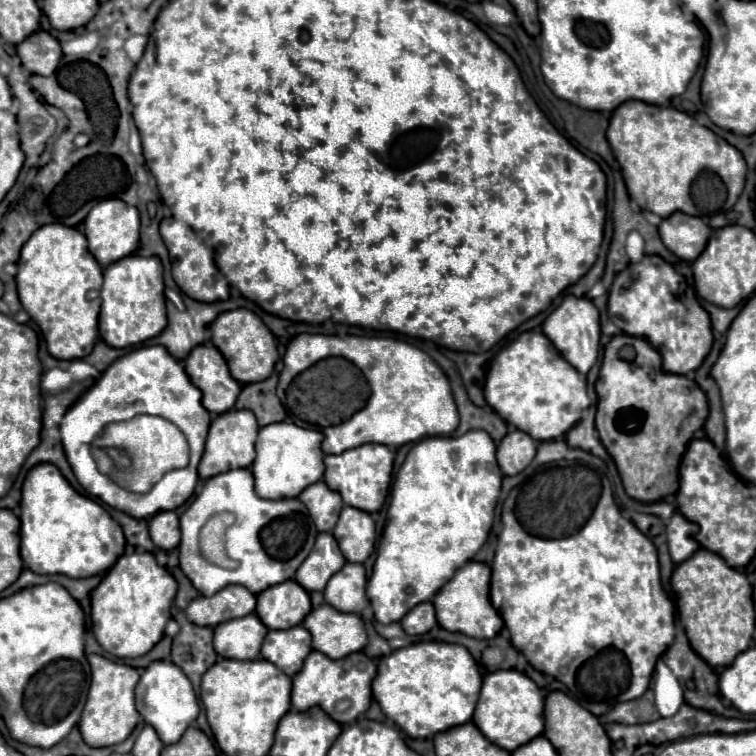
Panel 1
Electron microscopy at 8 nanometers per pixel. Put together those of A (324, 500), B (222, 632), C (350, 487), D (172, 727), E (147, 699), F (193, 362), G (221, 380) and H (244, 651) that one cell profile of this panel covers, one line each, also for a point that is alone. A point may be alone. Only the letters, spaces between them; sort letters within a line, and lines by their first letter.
A
B H
C
D E
F G

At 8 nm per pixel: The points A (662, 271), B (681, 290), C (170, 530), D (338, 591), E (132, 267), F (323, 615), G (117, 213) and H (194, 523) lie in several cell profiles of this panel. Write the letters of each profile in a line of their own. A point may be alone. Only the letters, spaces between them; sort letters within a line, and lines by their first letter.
A B
C
D
E
F
G
H

